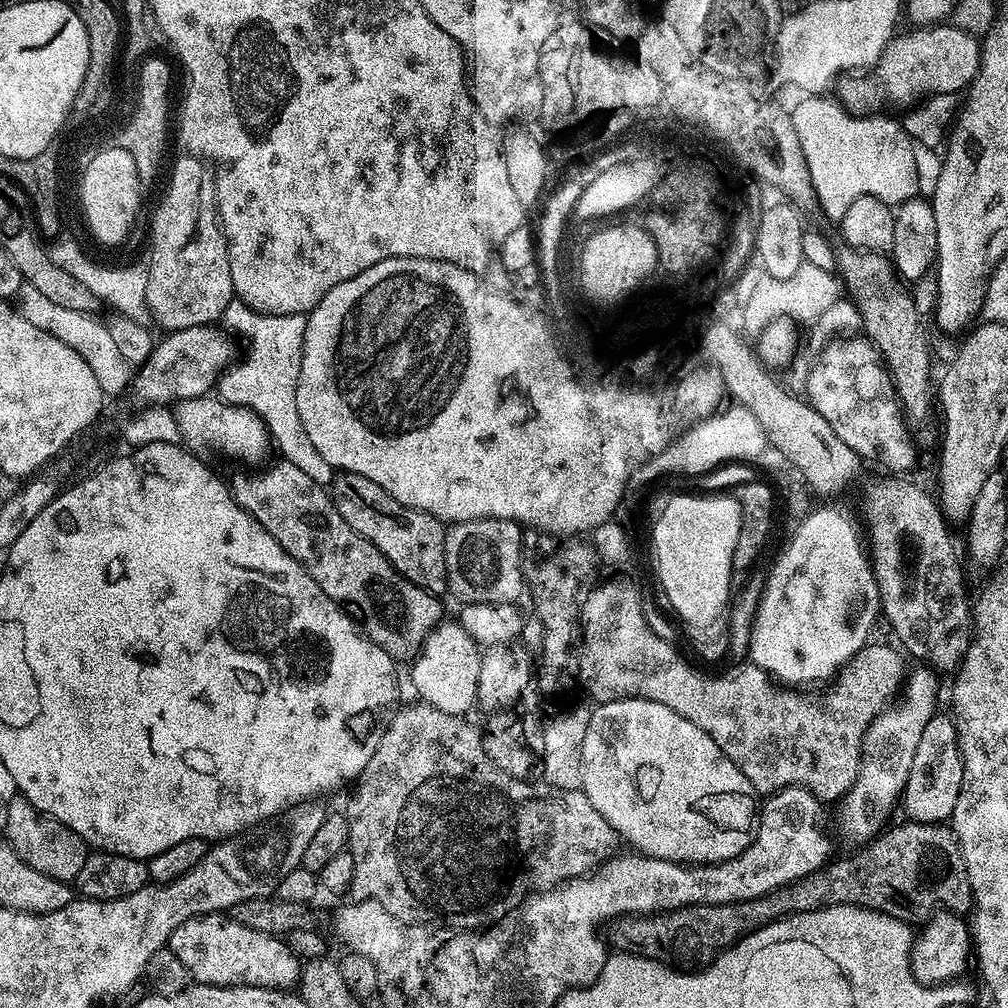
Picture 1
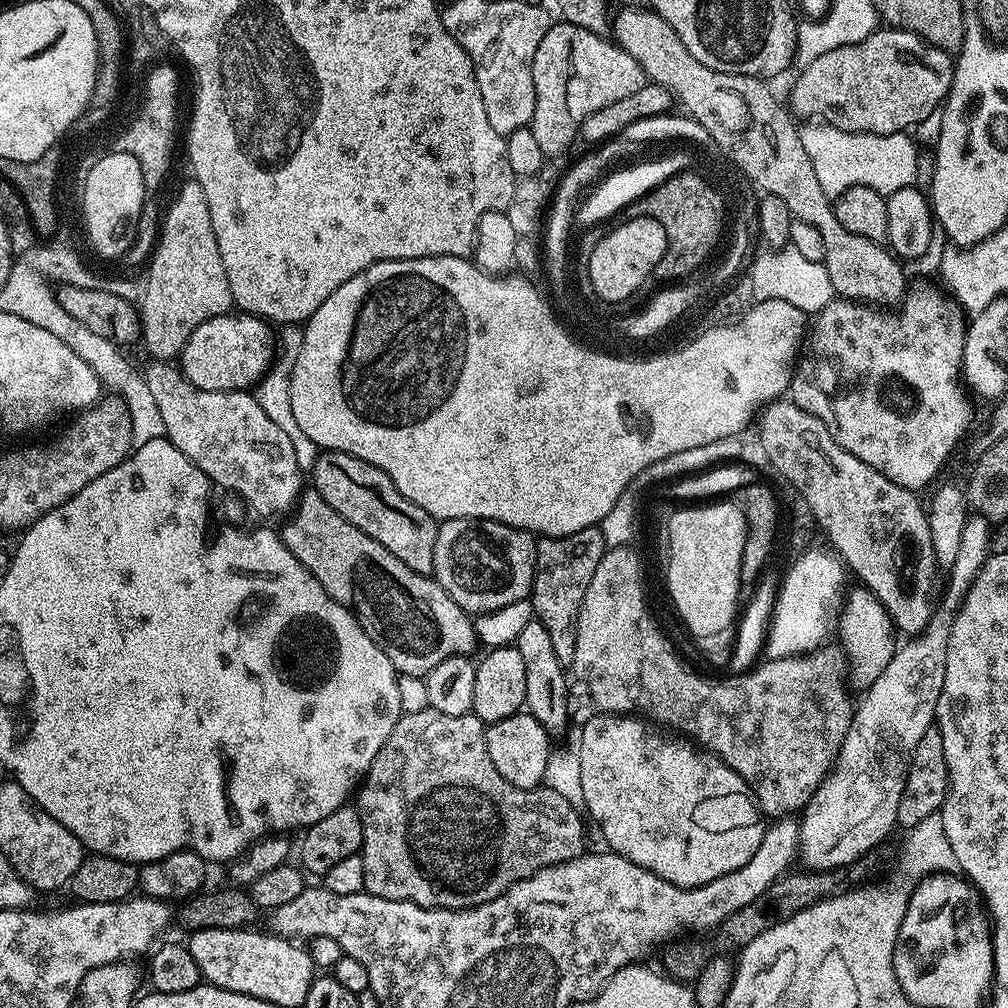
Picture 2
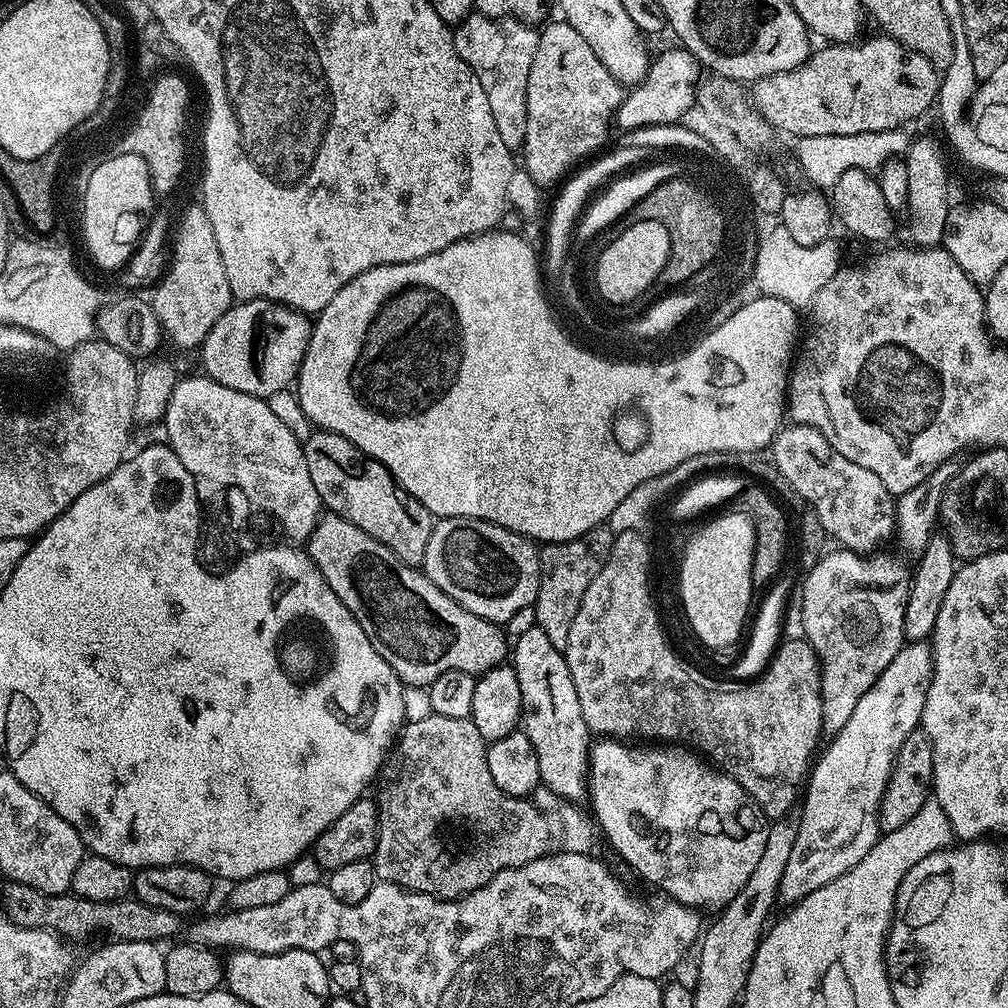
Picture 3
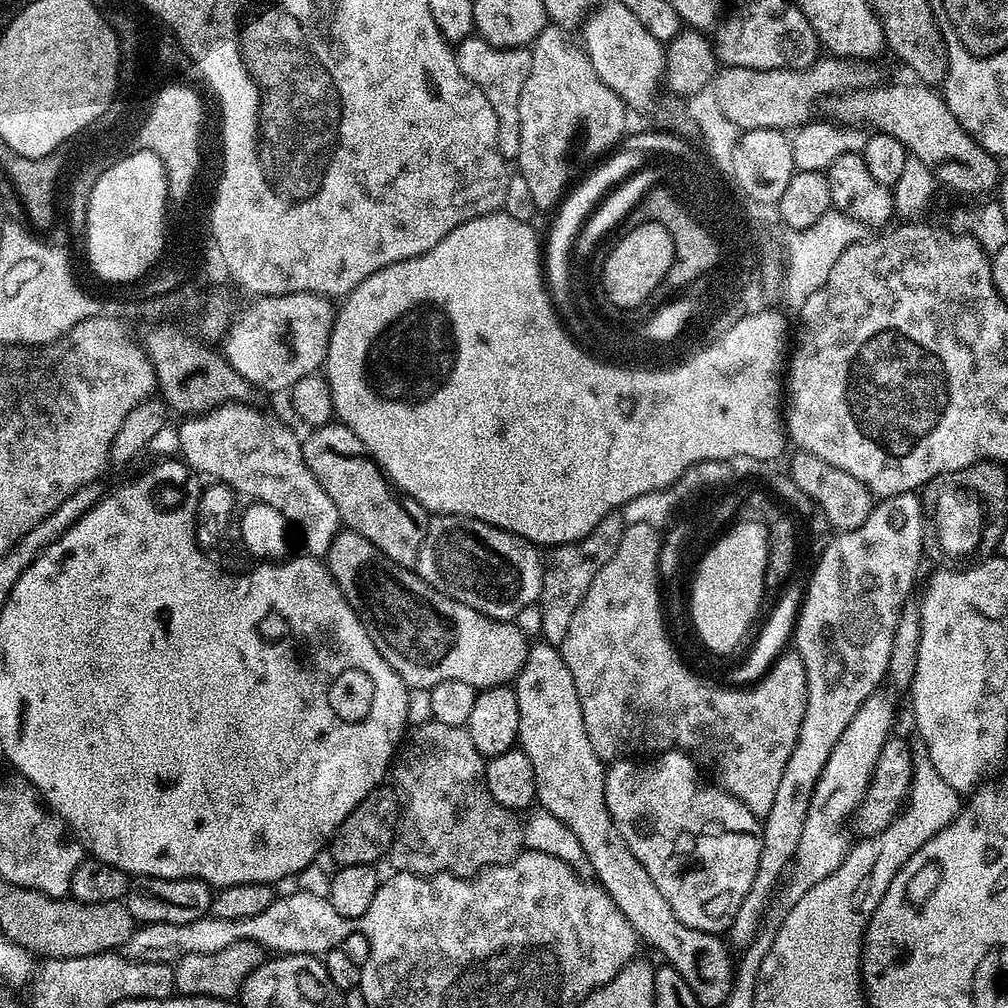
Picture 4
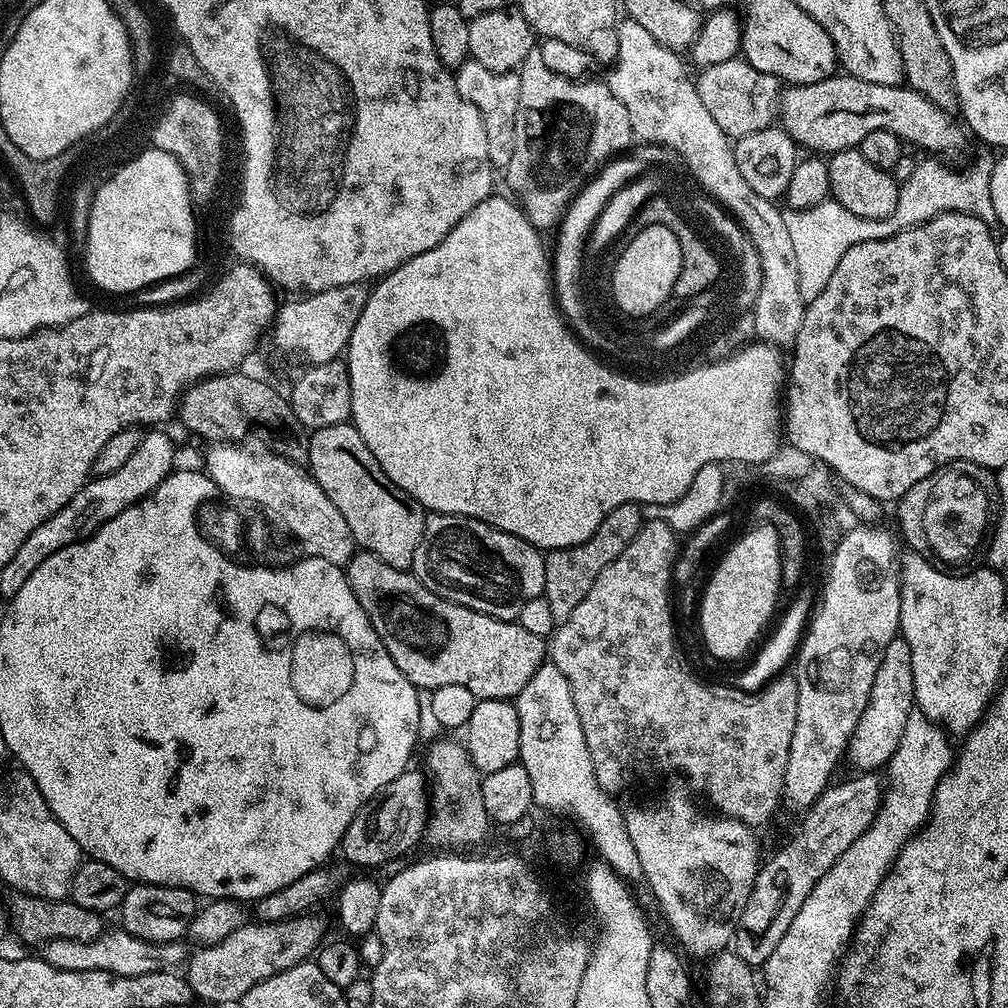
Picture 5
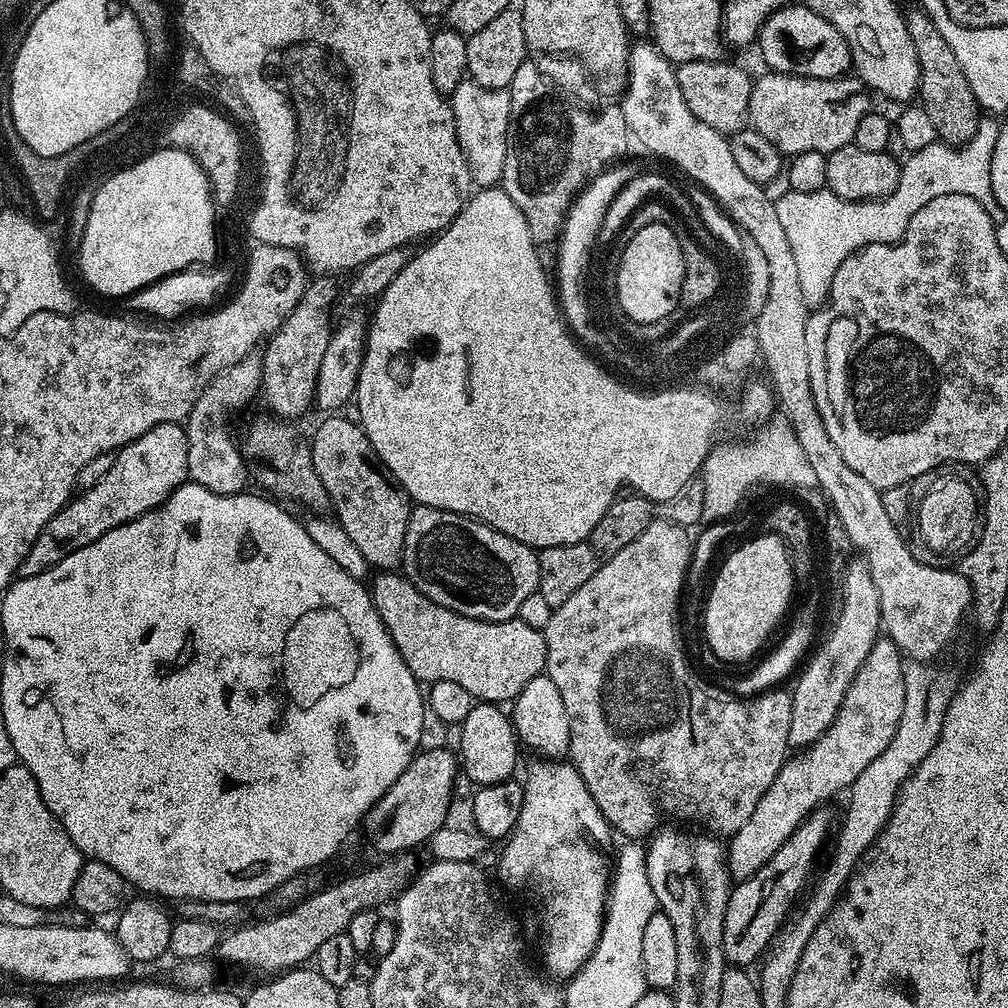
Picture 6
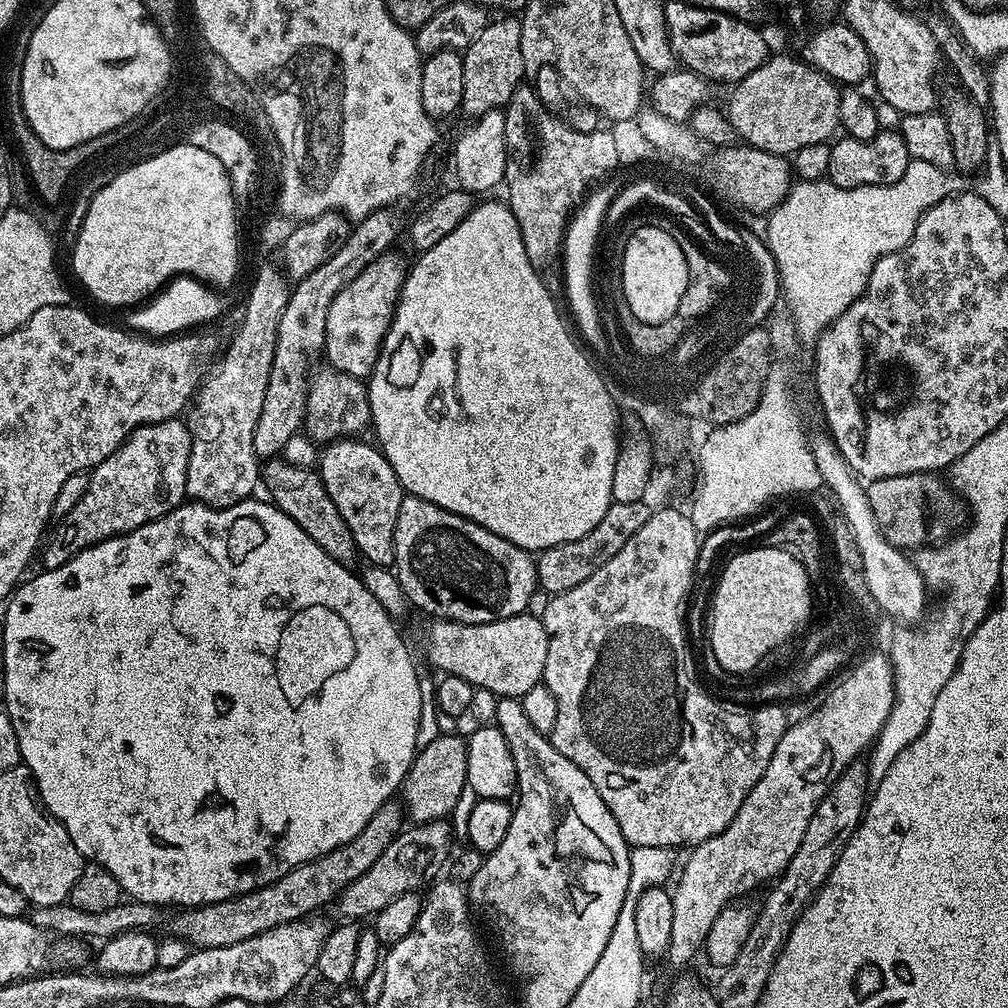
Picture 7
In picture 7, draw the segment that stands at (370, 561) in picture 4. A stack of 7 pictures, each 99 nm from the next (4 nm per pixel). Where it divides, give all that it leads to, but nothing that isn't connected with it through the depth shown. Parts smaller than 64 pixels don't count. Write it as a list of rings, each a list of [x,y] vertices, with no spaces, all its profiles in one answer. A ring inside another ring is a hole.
[[[521,614],[489,624],[463,624],[439,618],[431,622],[424,652],[440,674],[464,678],[474,689],[485,688],[496,698],[522,698],[543,681],[548,639],[541,617]]]

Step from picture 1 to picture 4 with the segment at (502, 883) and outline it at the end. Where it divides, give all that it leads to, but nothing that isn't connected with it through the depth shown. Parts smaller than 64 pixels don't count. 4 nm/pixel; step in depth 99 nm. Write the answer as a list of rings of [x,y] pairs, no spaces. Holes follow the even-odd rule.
[[[432,718],[411,729],[390,768],[391,779],[396,779],[395,787],[402,797],[402,815],[390,849],[391,867],[395,871],[415,876],[441,876],[444,872],[452,876],[477,876],[484,868],[508,864],[520,855],[524,848],[521,817],[516,817],[519,815],[513,809],[494,802],[486,786],[485,763],[486,757],[474,746],[467,727],[447,725]]]

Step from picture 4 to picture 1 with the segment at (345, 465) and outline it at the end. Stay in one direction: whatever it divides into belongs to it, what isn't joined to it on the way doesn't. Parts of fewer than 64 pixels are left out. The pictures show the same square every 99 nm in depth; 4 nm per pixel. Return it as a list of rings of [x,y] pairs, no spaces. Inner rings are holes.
[[[340,472],[333,479],[330,491],[338,514],[342,514],[355,532],[362,534],[362,538],[369,540],[392,563],[394,571],[427,592],[448,592],[445,521],[417,508],[402,506],[398,498],[386,494],[378,482],[370,482],[370,478],[364,478],[362,474]]]

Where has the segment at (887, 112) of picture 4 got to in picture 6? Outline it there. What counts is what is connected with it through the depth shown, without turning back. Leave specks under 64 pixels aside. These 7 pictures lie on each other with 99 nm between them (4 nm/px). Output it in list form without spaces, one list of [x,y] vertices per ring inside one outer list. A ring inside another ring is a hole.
[[[771,70],[765,73],[765,76],[755,77],[748,107],[748,124],[762,134],[762,138],[774,142],[785,157],[791,158],[803,152],[827,154],[853,143],[858,122],[870,111],[869,93],[860,79],[848,80],[847,75],[842,75],[837,80],[823,80]]]

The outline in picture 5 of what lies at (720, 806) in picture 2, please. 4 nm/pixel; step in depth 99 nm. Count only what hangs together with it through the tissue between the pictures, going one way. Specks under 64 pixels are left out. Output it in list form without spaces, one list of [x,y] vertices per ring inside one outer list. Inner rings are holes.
[[[680,788],[670,789],[661,800],[653,804],[636,804],[624,812],[630,842],[634,842],[634,850],[638,850],[638,862],[642,862],[644,880],[664,911],[665,922],[676,935],[675,943],[685,953],[693,952],[703,958],[711,957],[731,945],[736,921],[746,906],[748,890],[756,881],[762,863],[762,855],[756,846],[757,833],[753,829],[729,816],[708,812],[703,812]]]

